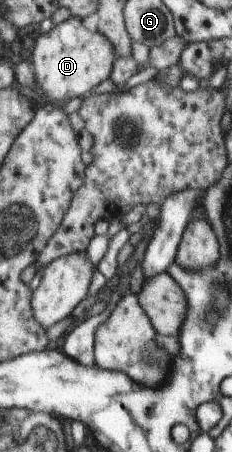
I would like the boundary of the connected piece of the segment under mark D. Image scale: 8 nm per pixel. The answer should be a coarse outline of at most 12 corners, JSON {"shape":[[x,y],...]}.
{"shape":[[72,16],[30,59],[42,101],[86,95],[113,73],[113,43]]}

